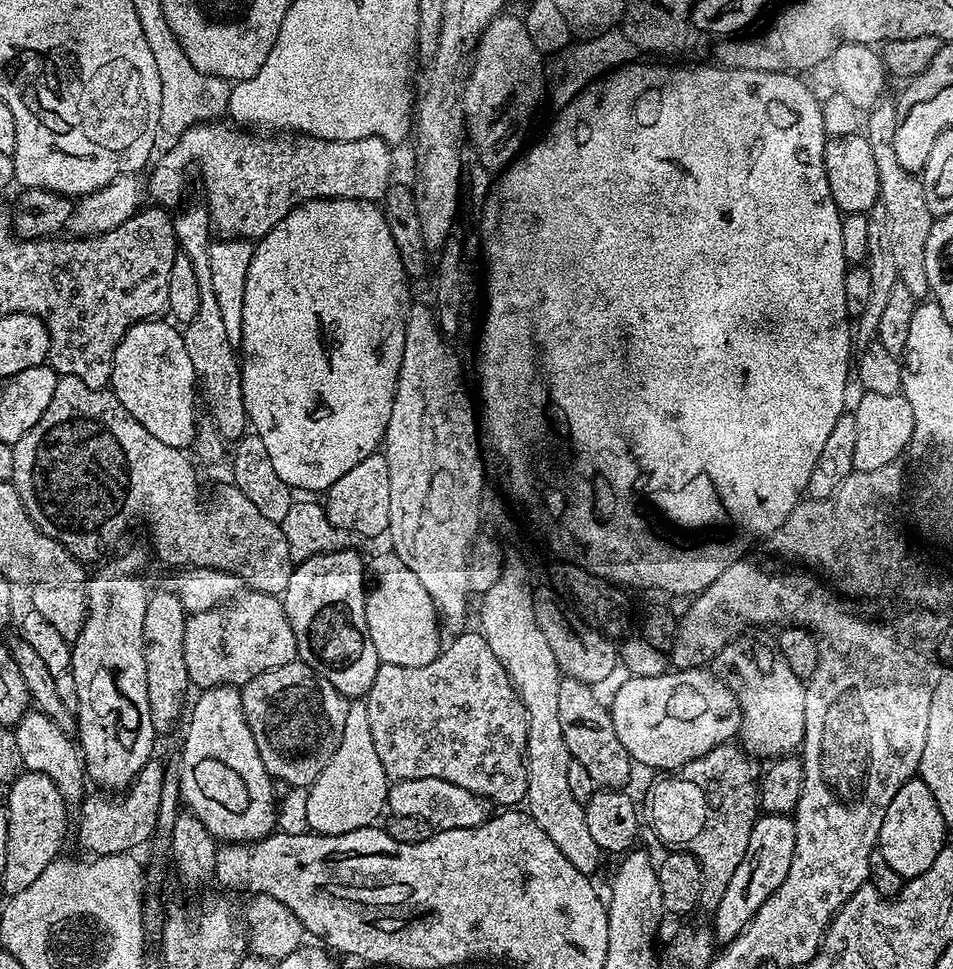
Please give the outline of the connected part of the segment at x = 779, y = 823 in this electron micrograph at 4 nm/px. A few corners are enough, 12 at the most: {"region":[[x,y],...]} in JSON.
{"region":[[761,815],[714,913],[729,942],[786,882],[796,822]]}

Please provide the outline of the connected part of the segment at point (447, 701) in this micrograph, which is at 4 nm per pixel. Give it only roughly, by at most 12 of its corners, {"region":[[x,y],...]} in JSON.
{"region":[[479,631],[381,664],[366,701],[389,781],[528,794],[528,719]]}

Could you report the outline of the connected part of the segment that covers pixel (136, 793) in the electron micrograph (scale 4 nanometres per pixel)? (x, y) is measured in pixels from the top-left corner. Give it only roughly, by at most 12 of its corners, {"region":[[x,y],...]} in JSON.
{"region":[[146,762],[115,804],[85,795],[74,836],[93,857],[153,839],[164,764]]}

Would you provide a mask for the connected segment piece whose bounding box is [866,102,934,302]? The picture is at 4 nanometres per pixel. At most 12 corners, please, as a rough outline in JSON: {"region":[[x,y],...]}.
{"region":[[898,108],[867,113],[900,283],[929,299],[923,183],[898,162]]}

